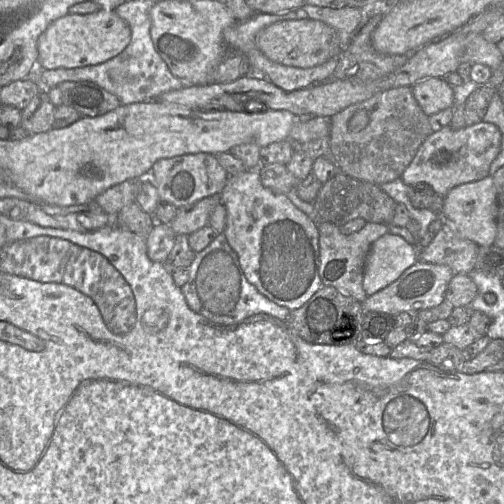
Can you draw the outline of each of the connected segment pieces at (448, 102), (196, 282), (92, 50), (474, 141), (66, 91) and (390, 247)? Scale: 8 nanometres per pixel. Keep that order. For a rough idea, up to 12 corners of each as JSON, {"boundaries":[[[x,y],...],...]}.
{"boundaries":[[[441,77],[411,88],[428,116],[454,106],[453,88]],[[224,233],[181,287],[194,312],[235,326],[289,309],[248,282]],[[112,10],[66,14],[39,36],[38,66],[80,68],[120,54]],[[479,122],[426,138],[401,179],[445,196],[487,177],[502,133]],[[91,81],[62,82],[62,104],[81,117],[102,116],[121,105]],[[386,233],[367,254],[368,296],[418,261],[414,247]]]}

